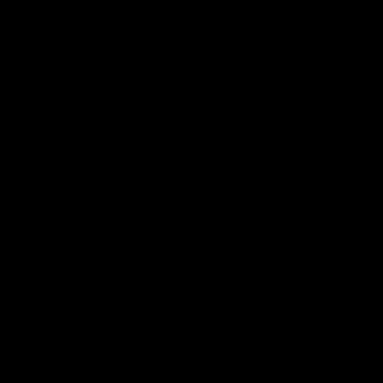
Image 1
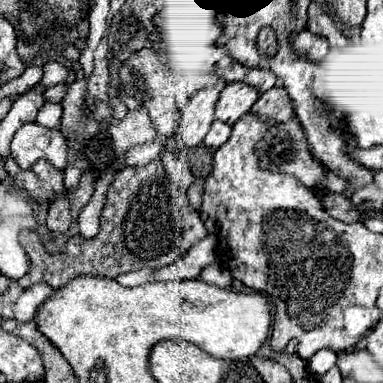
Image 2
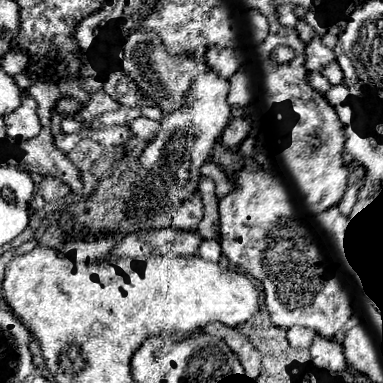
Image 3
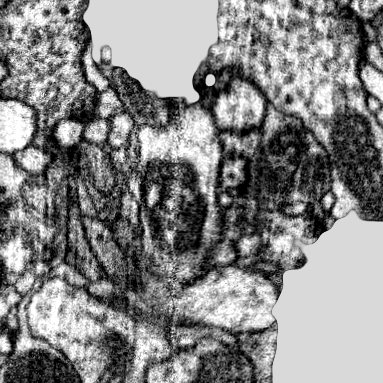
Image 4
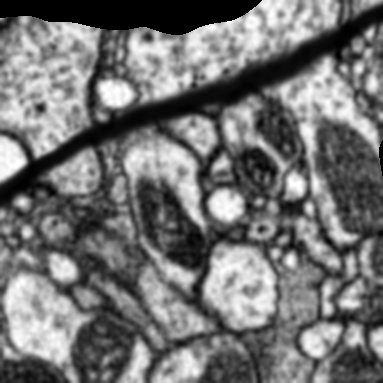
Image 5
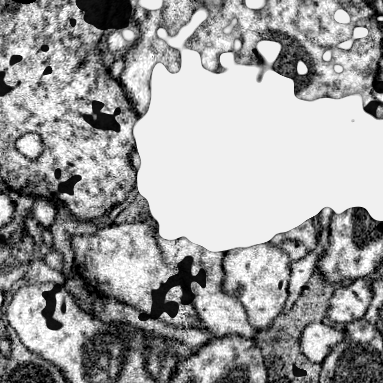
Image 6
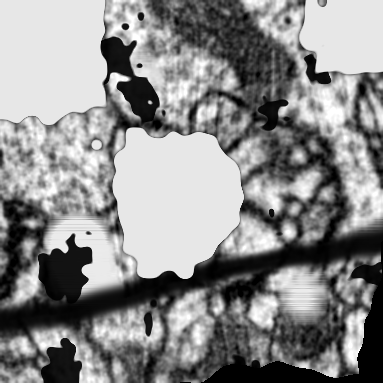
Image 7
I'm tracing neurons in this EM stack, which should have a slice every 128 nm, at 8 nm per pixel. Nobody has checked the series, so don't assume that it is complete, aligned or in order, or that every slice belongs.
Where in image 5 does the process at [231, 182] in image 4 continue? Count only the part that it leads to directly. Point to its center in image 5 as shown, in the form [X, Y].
[221, 171]

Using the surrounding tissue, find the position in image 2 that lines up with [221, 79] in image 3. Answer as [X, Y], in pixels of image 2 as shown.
[208, 100]

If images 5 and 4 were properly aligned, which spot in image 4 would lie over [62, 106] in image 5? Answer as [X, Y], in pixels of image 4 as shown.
[64, 75]

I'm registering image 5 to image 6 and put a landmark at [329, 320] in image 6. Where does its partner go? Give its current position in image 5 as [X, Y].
[317, 314]

